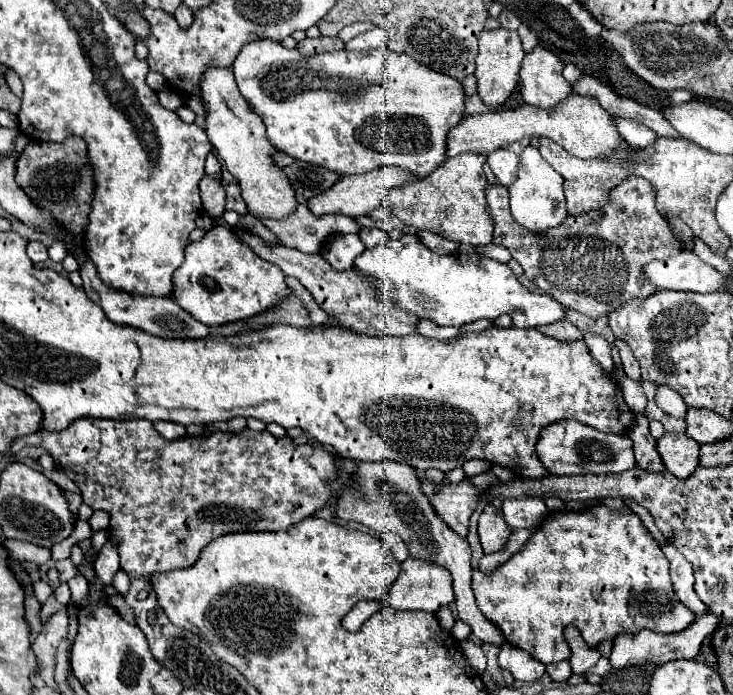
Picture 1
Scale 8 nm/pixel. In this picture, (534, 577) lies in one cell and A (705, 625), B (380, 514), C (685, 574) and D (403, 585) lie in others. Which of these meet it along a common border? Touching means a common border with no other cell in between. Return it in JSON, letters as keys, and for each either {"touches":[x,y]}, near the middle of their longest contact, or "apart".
{"A":{"touches":[656,631]},"B":{"touches":[481,610]},"C":{"touches":[672,583]},"D":"apart"}

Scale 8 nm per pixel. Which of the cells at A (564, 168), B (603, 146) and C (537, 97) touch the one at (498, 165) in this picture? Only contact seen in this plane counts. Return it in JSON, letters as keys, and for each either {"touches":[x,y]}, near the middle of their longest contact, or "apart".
{"A":"apart","B":{"touches":[497,148]},"C":"apart"}

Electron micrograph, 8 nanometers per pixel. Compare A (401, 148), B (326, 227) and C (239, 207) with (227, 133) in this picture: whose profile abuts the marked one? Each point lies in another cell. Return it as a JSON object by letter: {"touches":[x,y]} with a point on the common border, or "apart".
{"A":{"touches":[252,110]},"B":{"touches":[278,217]},"C":{"touches":[242,196]}}

